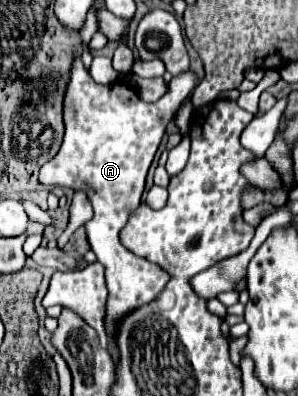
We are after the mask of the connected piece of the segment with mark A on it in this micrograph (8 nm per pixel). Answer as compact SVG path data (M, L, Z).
M76 58L72 66L70 84L64 98L64 124L66 134L60 152L40 168L40 182L52 186L68 186L72 190L84 190L94 206L94 218L84 226L90 246L98 256L98 262L106 268L108 284L108 302L106 302L106 334L108 350L118 366L118 346L116 336L120 322L158 298L164 286L170 280L170 274L160 266L130 254L120 244L120 230L128 220L130 210L140 204L148 168L154 160L158 144L164 136L166 124L170 122L174 110L182 100L196 88L198 74L186 70L172 78L170 90L166 96L154 104L142 102L134 90L122 84L96 84L90 74L84 70L82 60Z

